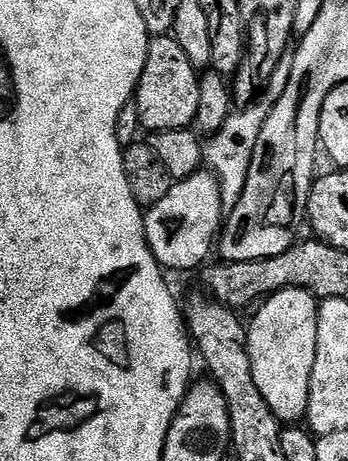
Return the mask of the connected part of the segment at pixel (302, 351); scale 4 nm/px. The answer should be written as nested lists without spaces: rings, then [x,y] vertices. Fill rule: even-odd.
[[[290,288],[270,294],[263,299],[264,314],[248,326],[250,368],[254,368],[254,384],[270,404],[281,424],[300,424],[305,421],[310,396],[310,376],[318,348],[318,312],[315,294],[309,290]]]

